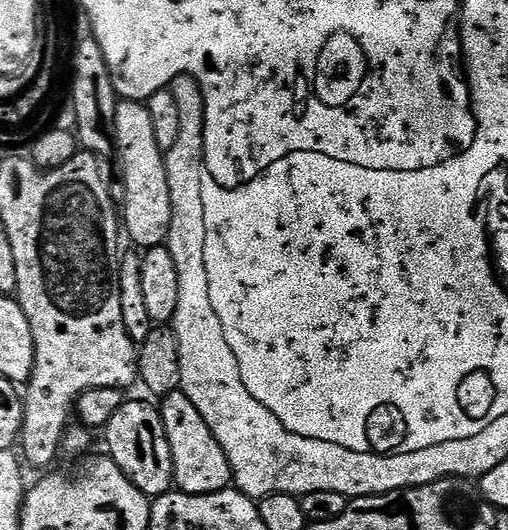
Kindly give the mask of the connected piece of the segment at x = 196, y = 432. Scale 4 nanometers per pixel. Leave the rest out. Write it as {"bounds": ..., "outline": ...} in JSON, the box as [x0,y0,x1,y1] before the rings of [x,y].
{"bounds":[158,390,233,495],"outline":[[[181,390],[163,396],[158,410],[166,437],[170,441],[170,453],[172,454],[172,477],[175,486],[185,491],[188,495],[209,495],[215,491],[223,491],[233,482],[230,461],[218,445],[214,433],[210,433],[210,425],[202,421],[202,413],[194,409],[194,401],[186,397]]]}

